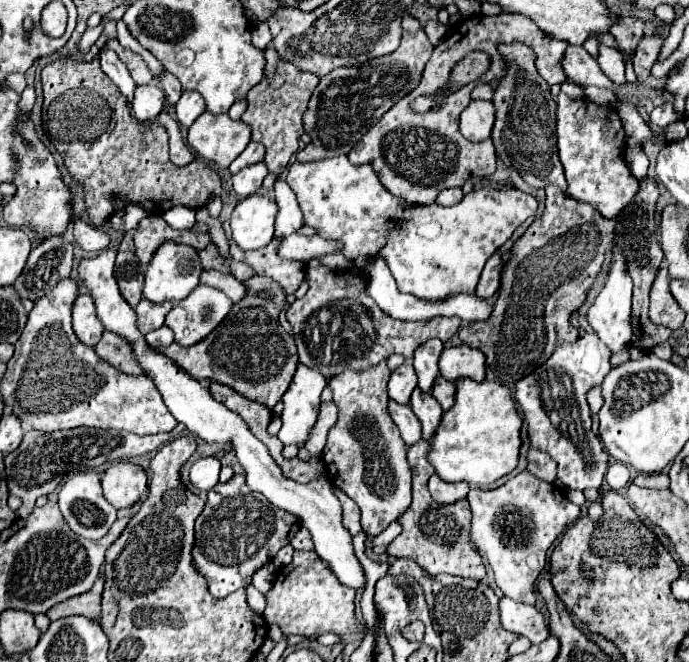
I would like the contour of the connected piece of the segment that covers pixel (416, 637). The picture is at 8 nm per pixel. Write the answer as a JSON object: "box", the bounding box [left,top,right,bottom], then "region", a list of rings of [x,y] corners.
{"box":[402,621,424,641],"region":[[[412,621],[412,623],[408,623],[408,625],[402,629],[402,635],[404,635],[408,641],[422,641],[422,637],[424,637],[424,623],[422,623],[422,621]]]}

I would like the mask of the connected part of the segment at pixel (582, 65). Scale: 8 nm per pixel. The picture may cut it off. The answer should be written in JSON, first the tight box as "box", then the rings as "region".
{"box":[562,45,620,89],"region":[[[570,45],[566,49],[566,55],[562,59],[562,67],[566,71],[568,81],[580,85],[580,87],[588,87],[588,85],[596,85],[596,87],[606,87],[606,89],[618,89],[620,85],[614,85],[600,69],[600,65],[596,63],[596,59],[584,49],[584,47],[576,47]]]}

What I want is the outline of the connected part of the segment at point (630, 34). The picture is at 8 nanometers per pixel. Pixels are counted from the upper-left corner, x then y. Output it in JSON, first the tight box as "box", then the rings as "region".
{"box":[612,17,646,61],"region":[[[632,17],[632,21],[634,21],[634,29],[632,27],[614,25],[614,33],[612,33],[614,39],[616,39],[618,51],[624,55],[624,61],[630,61],[634,57],[638,41],[644,37],[646,23],[642,19],[636,19],[636,17]]]}

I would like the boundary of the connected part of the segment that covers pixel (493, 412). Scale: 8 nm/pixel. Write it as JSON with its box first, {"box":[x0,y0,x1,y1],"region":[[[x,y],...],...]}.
{"box":[430,379,522,485],"region":[[[458,379],[456,381],[456,403],[450,411],[444,413],[442,423],[438,427],[438,433],[434,435],[432,441],[432,451],[430,451],[430,463],[434,465],[436,473],[444,481],[466,481],[470,485],[490,485],[498,481],[500,477],[512,473],[518,465],[518,455],[520,455],[520,429],[522,429],[522,417],[516,411],[516,403],[510,395],[510,389],[496,383],[496,381],[482,381],[476,383],[472,379]]]}

